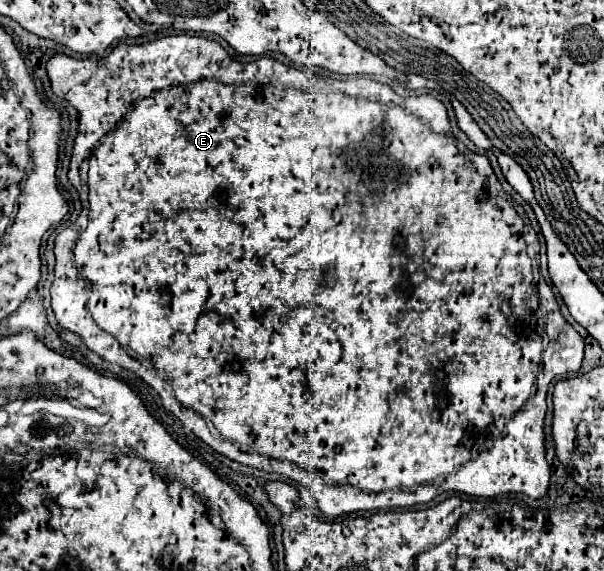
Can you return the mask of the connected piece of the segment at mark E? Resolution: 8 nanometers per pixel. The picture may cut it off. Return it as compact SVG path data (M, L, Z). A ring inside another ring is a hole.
M173 35L173 37L163 37L163 39L157 39L157 41L151 41L151 43L143 43L143 45L125 45L125 43L119 43L119 45L117 45L117 47L115 47L115 49L113 49L113 51L111 51L111 53L109 53L109 55L107 55L107 57L101 57L101 59L83 59L83 61L79 61L79 59L73 59L73 57L69 57L69 55L55 55L55 57L53 57L53 59L49 59L49 63L47 63L47 73L49 73L49 79L51 79L51 85L53 85L53 93L55 93L55 95L59 95L59 97L63 97L63 99L67 99L67 101L69 101L69 103L71 103L71 105L73 105L73 107L75 107L75 109L77 109L77 111L79 111L79 135L77 135L77 139L75 139L75 147L73 147L73 155L71 155L71 167L69 167L69 179L71 179L71 183L73 183L73 185L75 185L75 189L77 189L77 191L79 191L79 195L81 195L81 203L83 203L83 211L81 211L81 215L79 215L79 219L77 219L77 221L75 221L75 223L73 223L73 225L71 225L71 227L67 227L67 229L65 229L65 231L61 231L61 233L59 233L59 235L57 235L57 239L55 239L55 255L57 255L57 265L55 265L55 281L53 281L53 285L51 285L51 307L53 307L53 311L55 311L55 317L57 317L57 321L59 321L59 325L61 325L61 327L63 327L63 329L69 329L69 331L73 331L73 333L77 333L77 335L79 335L79 337L81 337L81 339L83 339L83 341L85 341L85 345L87 345L87 347L89 347L89 349L91 349L91 351L95 351L95 353L97 353L97 355L99 355L99 357L103 357L103 359L105 359L105 361L109 361L109 363L117 363L117 365L121 365L121 367L125 367L125 369L131 369L131 371L133 371L133 373L135 373L135 375L139 375L139 377L141 377L141 379L143 379L143 381L145 381L145 383L149 383L149 385L151 385L151 387L153 387L153 389L155 389L155 391L157 391L157 393L159 393L159 395L161 395L161 399L163 399L163 407L165 407L165 409L167 409L167 411L171 411L171 413L173 413L173 415L175 415L175 417L177 417L177 419L179 419L179 421L181 421L181 423L183 423L183 425L185 425L185 427L189 427L189 429L191 429L191 431L193 431L193 433L195 433L195 435L197 435L197 437L199 437L199 439L203 439L203 441L205 441L205 443L207 443L207 445L209 445L209 447L213 447L213 449L215 449L215 451L217 451L217 453L221 453L221 455L225 455L225 457L229 457L229 459L231 459L231 461L237 461L237 463L241 463L241 465L249 465L249 467L257 467L257 469L263 469L263 471L273 471L273 473L283 473L283 475L287 475L287 463L289 463L289 461L291 461L291 463L293 463L293 464L294 464L294 465L297 465L297 466L296 466L296 467L301 467L301 469L305 469L305 471L311 471L311 473L319 473L319 475L317 475L317 485L315 485L315 493L313 493L313 491L314 491L314 485L313 485L313 487L309 487L309 488L310 488L310 489L311 489L311 490L312 490L312 495L313 495L313 497L314 497L314 498L315 498L315 500L316 500L316 501L317 501L317 504L318 504L318 507L319 507L319 509L321 509L321 511L323 511L323 515L327 515L327 519L335 519L335 517L339 517L339 515L345 515L345 513L355 513L355 511L375 511L375 509L377 509L377 511L381 511L381 509L393 509L393 507L413 507L413 505L423 505L423 503L429 503L429 501L431 501L431 499L433 499L433 497L435 497L435 495L439 495L439 493L443 493L443 491L455 491L455 489L457 489L457 491L461 491L461 493L467 493L467 495L477 495L477 497L495 497L495 495L497 495L497 493L525 493L525 495L529 495L529 497L533 497L533 499L541 499L541 497L543 497L543 495L545 495L545 493L547 493L547 491L549 491L549 481L551 481L551 471L549 471L549 465L547 465L547 459L545 459L545 433L543 433L543 425L545 425L545 413L547 413L547 401L546 401L546 397L547 397L547 389L549 389L549 383L551 383L551 381L553 381L553 379L555 379L555 377L557 377L557 375L565 375L565 373L577 373L577 371L579 371L579 367L581 367L581 359L583 359L583 345L585 345L585 343L583 343L583 337L581 337L581 335L579 335L579 333L577 333L577 331L575 331L575 329L573 329L573 326L572 326L572 325L571 325L571 324L569 324L569 323L568 323L568 322L567 322L567 321L566 321L566 319L565 319L565 318L564 318L564 317L563 317L563 315L562 315L562 314L561 314L561 311L560 311L560 307L559 307L559 305L558 305L558 303L557 303L557 301L556 301L556 298L555 298L555 295L554 295L554 294L553 294L553 292L552 292L552 290L551 290L551 288L550 288L550 286L549 286L549 285L548 285L548 284L547 284L547 283L546 283L546 281L545 281L545 283L540 283L540 280L541 280L541 278L543 278L543 277L542 277L542 275L541 275L541 273L540 273L540 267L539 267L539 264L538 264L538 262L537 262L537 261L536 261L536 260L533 260L533 259L531 259L531 258L530 258L530 257L529 257L529 256L528 256L528 255L527 255L527 253L525 253L525 239L523 239L523 219L521 219L521 217L519 217L519 215L517 215L517 211L515 211L515 209L513 209L513 207L511 207L511 203L509 203L509 201L507 201L507 199L503 199L503 197L501 197L501 195L499 195L499 193L497 193L497 191L495 191L495 189L493 189L493 187L491 187L491 185L489 185L489 183L487 183L487 179L481 179L481 175L477 175L477 171L475 171L475 167L473 167L473 163L471 163L471 161L469 161L469 157L467 157L467 155L463 155L463 153L461 153L461 151L459 151L459 149L457 149L457 145L455 145L455 141L453 141L453 139L451 139L451 137L445 137L445 135L453 135L453 133L451 133L451 129L449 129L449 117L447 117L447 109L445 109L445 105L443 105L443 103L441 103L441 101L439 101L439 99L435 99L435 97L431 97L431 95L419 95L419 97L401 97L401 95L397 95L397 93L395 93L395 91L393 91L393 89L391 89L391 87L389 87L389 85L383 85L383 83L380 83L380 82L377 82L377 81L371 81L371 79L363 79L363 77L359 77L359 79L347 79L347 81L341 81L341 79L333 79L333 77L323 77L323 75L315 75L315 73L313 73L313 79L311 79L311 83L309 83L309 77L307 77L307 73L303 73L303 71L299 71L299 69L295 69L295 67L289 67L289 65L283 65L283 63L279 63L279 61L275 61L275 59L273 59L273 57L261 57L261 59L257 59L257 61L253 61L253 63L239 63L239 61L233 61L233 59L231 59L231 57L229 57L229 55L227 55L227 51L225 51L225 49L223 49L223 47L221 47L221 45L219 45L219 43L217 43L217 41L211 41L211 39L205 39L205 37L191 37L191 35ZM87 157L89 157L89 181L87 181L87 183L89 183L89 201L87 201L87 183L85 183L85 181L81 181L81 177L79 177L79 165L81 165L81 163L83 163L83 159L87 159ZM449 339L451 339L451 343L453 343L453 345L455 345L455 357L453 357L453 359L451 359L451 357L449 357L449 359L447 359L447 353L449 353ZM441 357L445 357L445 359L443 359L443 363L439 363L439 367L441 367L441 365L443 365L443 371L439 371L439 373L443 373L443 377L439 377L439 373L437 373L437 367L435 367L435 365L437 365L437 363L431 363L431 359L435 359L435 361L437 361L437 359L441 359ZM437 385L443 385L443 387L445 387L445 389L443 389L443 391L445 391L445 393L447 393L447 405L443 405L443 407L441 407L441 409L435 409L435 401L433 401L433 397L435 397L435 393L433 393L433 391L435 391L435 389L433 389L433 387L437 387ZM457 467L461 467L461 469L459 469L459 471L457 471L457 473L453 473L453 475L449 475L449 479L437 479L437 477L441 477L441 475L447 475L447 473L451 473L451 471L455 471L455 469L457 469ZM320 475L323 475L323 477L325 477L325 479L327 479L327 481L331 481L331 483L349 483L349 485L328 485L328 484L326 484L326 483L325 483L325 482L324 482L324 481L323 481L323 479L321 479L321 476L320 476ZM405 487L413 487L413 491L387 491L387 489L405 489Z

